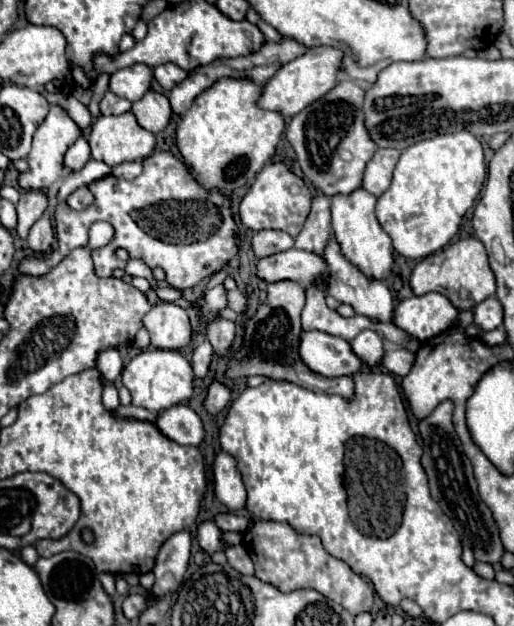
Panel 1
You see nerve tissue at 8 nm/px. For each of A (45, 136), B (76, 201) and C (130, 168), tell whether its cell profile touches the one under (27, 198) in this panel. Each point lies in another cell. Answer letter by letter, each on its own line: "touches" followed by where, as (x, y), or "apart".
A: touches (37, 190)
B: apart
C: apart

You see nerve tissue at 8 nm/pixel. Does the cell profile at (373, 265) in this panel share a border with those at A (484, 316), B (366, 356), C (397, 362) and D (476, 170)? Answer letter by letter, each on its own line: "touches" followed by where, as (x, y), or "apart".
A: apart
B: apart
C: apart
D: touches (382, 226)

